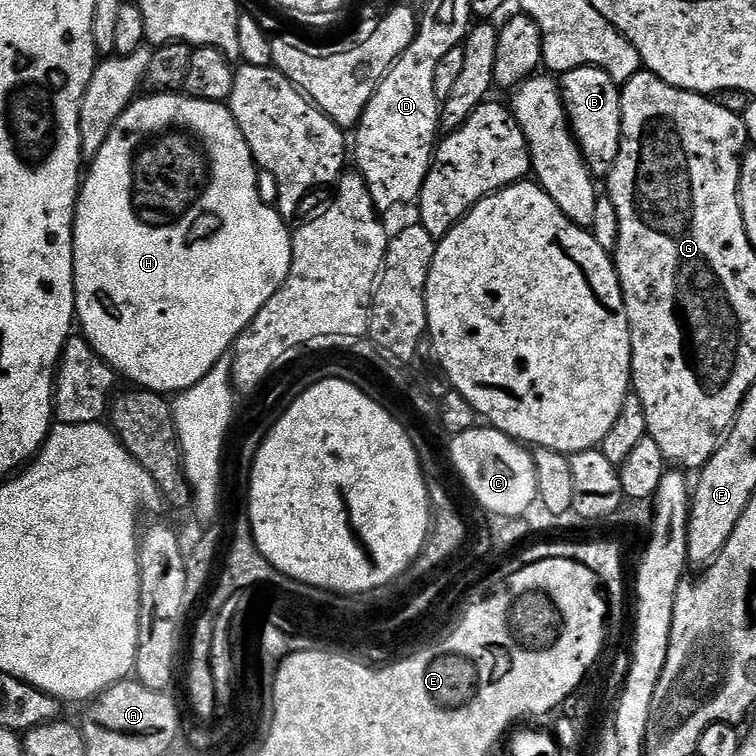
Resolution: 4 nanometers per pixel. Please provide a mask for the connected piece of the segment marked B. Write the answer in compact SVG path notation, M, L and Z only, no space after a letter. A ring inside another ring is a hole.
M575 68L559 77L560 94L564 98L564 111L568 113L568 123L580 146L580 153L592 171L593 177L604 178L611 172L618 158L620 135L622 134L622 106L620 105L621 85L615 84L601 68Z

